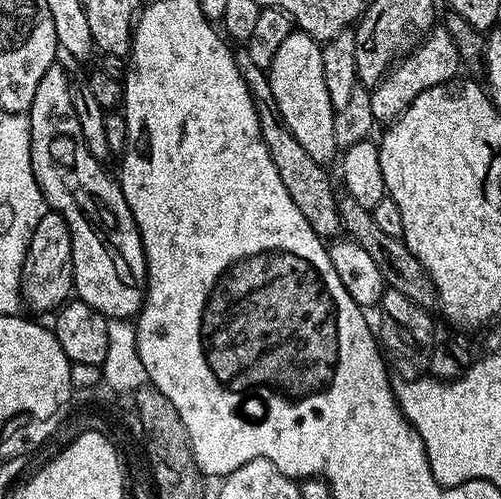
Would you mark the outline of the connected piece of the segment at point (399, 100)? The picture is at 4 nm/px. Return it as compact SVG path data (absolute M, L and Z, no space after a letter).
M444 27L432 28L423 38L420 45L415 46L410 53L395 62L383 75L382 81L370 90L373 115L376 122L390 123L397 120L421 95L421 91L429 91L429 87L437 87L450 81L460 72L461 60L453 38Z

